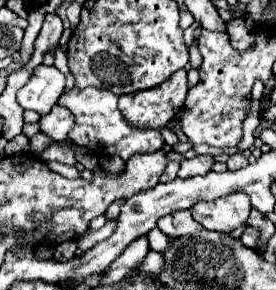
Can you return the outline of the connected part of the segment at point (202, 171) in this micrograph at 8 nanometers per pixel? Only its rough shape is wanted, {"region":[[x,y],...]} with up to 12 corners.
{"region":[[194,156],[180,164],[180,178],[206,176],[212,156]]}

